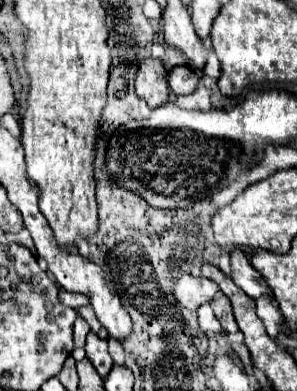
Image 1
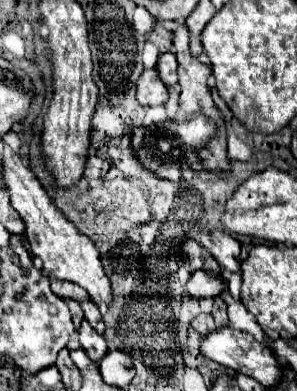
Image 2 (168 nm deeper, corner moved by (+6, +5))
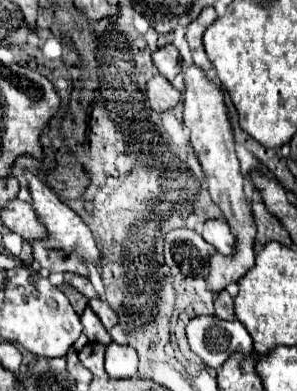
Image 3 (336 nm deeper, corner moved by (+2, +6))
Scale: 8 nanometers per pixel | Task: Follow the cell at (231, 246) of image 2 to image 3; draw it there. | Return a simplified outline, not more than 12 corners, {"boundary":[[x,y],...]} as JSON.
{"boundary":[[205,221],[203,239],[221,255],[235,249],[229,225]]}

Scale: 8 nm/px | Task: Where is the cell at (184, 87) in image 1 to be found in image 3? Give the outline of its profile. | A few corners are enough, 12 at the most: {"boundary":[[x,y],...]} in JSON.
{"boundary":[[173,45],[153,53],[159,73],[173,81],[181,67],[181,55]]}

